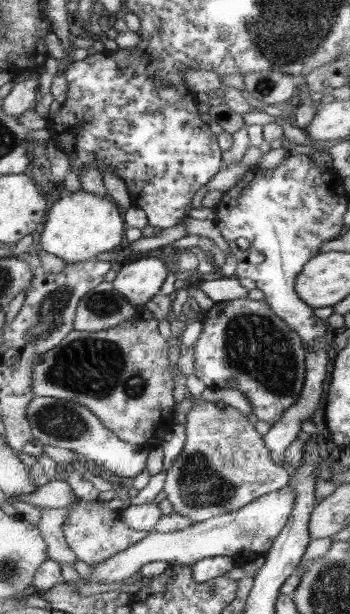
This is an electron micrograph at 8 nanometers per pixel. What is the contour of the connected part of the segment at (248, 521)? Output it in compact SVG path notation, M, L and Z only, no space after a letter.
M290 486L282 488L271 494L264 494L257 500L246 504L242 509L226 512L218 517L208 518L204 522L193 523L188 528L174 532L161 533L158 531L149 531L149 533L136 544L130 545L126 550L122 550L114 557L92 567L93 571L87 579L82 578L90 584L110 584L111 582L128 582L131 577L142 569L144 564L150 562L166 562L169 565L194 565L196 562L215 558L216 556L228 556L234 560L234 567L243 569L248 563L256 559L254 554L266 554L267 550L272 546L274 539L280 534L280 531L286 526L290 514L294 509L294 492Z

